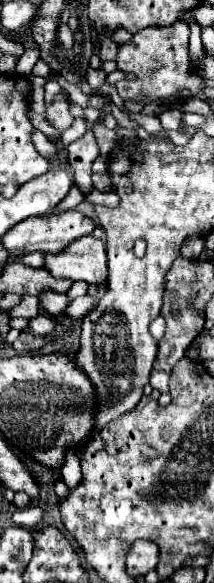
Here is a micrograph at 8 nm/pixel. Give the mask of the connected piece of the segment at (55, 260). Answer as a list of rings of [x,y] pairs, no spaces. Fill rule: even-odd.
[[[93,235],[77,239],[59,255],[45,255],[45,263],[53,277],[67,277],[71,281],[81,279],[89,285],[103,285],[107,281],[105,243]]]

